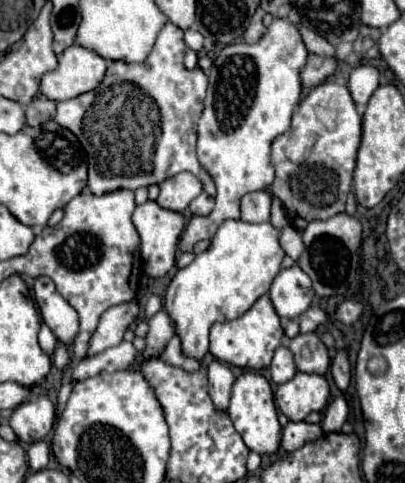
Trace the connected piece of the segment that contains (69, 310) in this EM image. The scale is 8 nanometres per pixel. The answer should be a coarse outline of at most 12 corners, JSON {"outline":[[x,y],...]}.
{"outline":[[37,277],[32,293],[45,325],[71,345],[77,311],[49,277]]}

